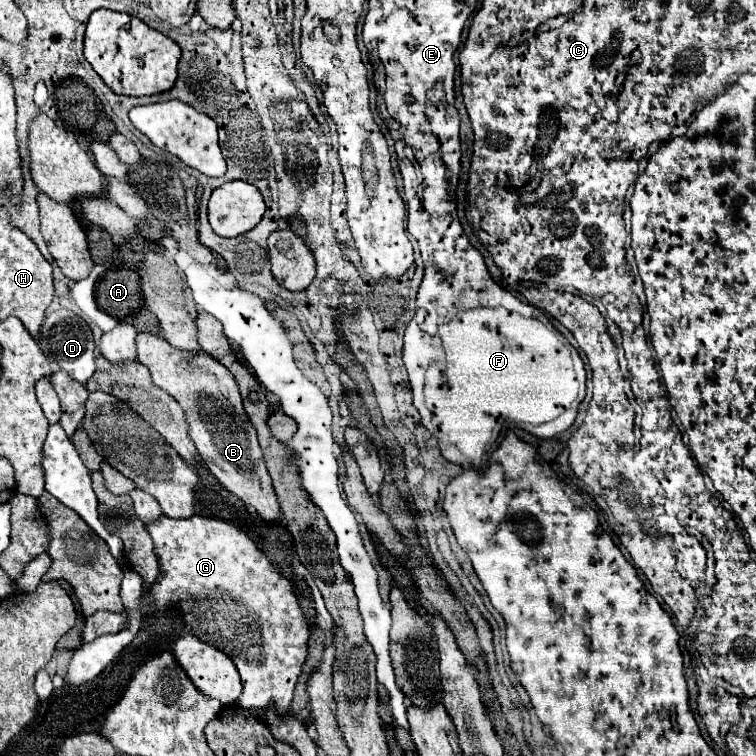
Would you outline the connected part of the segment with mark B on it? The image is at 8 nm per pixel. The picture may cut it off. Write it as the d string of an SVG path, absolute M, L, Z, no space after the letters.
M137 334L137 360L151 372L153 382L171 394L183 408L189 436L195 442L205 468L245 504L253 506L261 518L273 522L279 518L279 502L263 462L257 432L243 408L243 400L233 374L205 352L191 354L173 348L165 338L153 334Z

